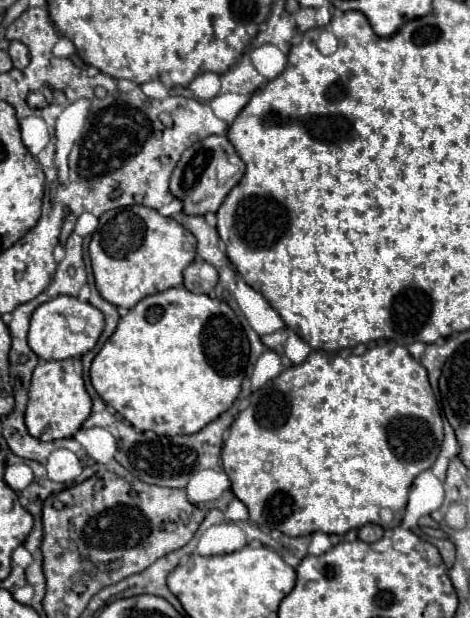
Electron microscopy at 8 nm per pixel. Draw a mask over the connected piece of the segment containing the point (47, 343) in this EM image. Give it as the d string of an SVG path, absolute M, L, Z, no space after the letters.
M56 296L36 308L30 320L28 344L42 360L66 360L90 352L104 330L104 316L90 302L80 302L74 296Z

